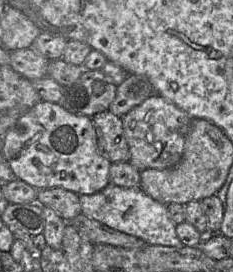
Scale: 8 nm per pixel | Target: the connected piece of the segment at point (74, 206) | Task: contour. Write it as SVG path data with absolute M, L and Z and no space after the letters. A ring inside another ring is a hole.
M60 187L38 190L36 203L51 208L66 222L81 214L79 195Z

